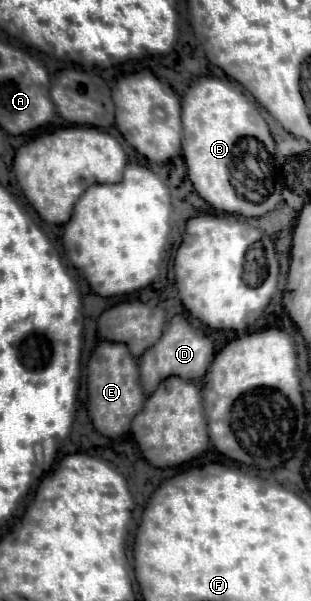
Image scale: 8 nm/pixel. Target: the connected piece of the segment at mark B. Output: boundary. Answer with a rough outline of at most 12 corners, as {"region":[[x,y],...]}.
{"region":[[233,82],[183,96],[183,158],[215,210],[279,208],[275,142]]}

